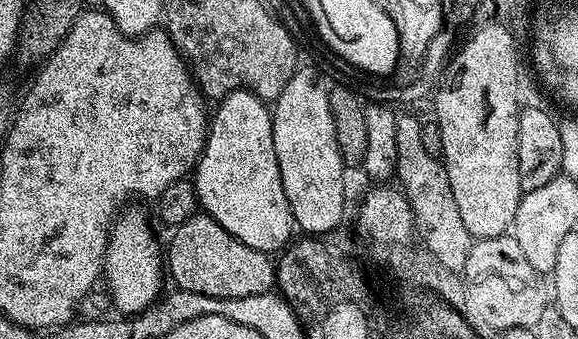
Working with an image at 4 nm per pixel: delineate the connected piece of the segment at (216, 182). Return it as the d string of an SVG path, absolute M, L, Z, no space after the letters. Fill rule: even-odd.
M245 89L228 93L216 105L217 110L214 113L212 110L211 120L207 125L201 158L197 160L191 177L193 186L197 189L200 208L213 217L219 227L231 231L235 239L247 243L247 247L255 247L270 255L276 254L290 244L295 226L287 195L283 191L283 179L279 175L279 159L275 159L273 115L270 106Z

